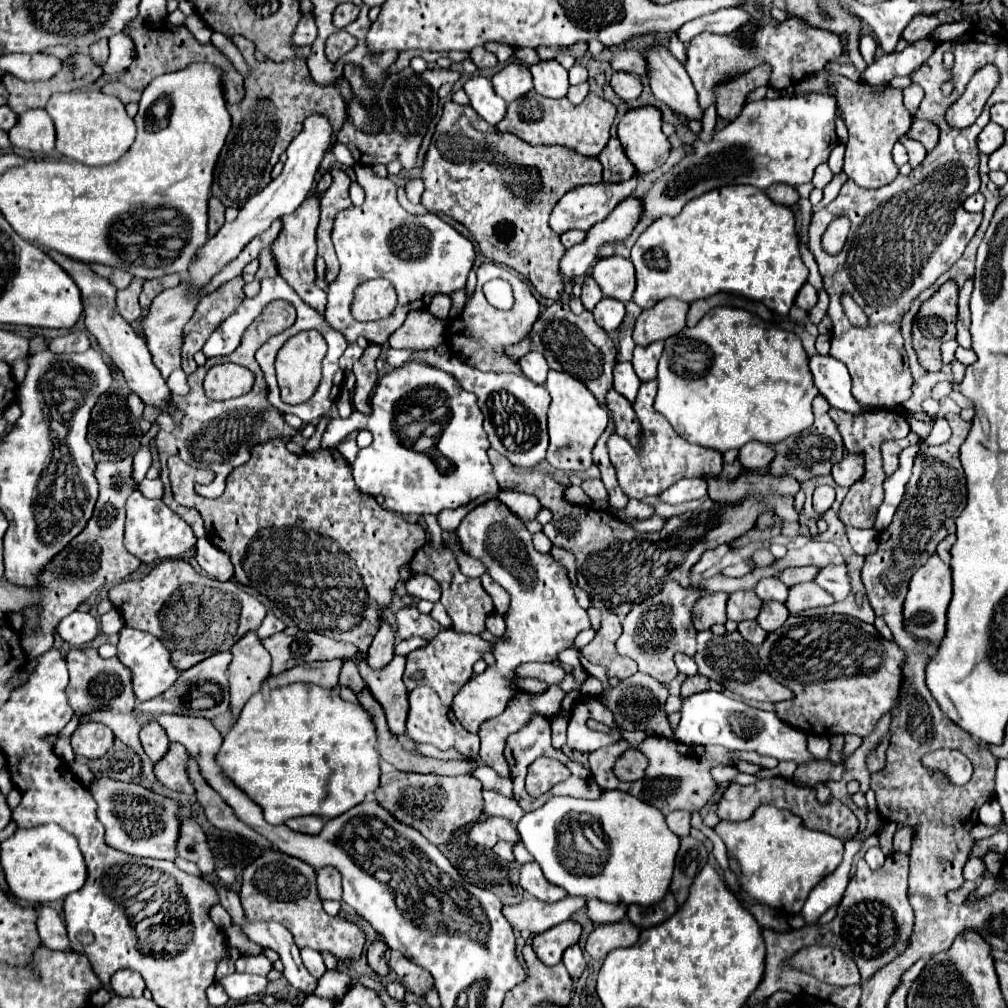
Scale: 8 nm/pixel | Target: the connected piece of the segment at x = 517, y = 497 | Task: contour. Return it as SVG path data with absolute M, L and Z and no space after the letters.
M502 490L498 494L498 498L522 520L536 520L536 516L542 508L542 504L534 496L524 494L524 492L516 492L516 490Z

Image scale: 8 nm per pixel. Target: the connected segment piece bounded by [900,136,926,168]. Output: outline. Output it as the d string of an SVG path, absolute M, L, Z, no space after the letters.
M900 136L900 142L902 142L904 148L908 150L908 156L910 156L910 164L912 164L912 168L916 168L916 166L926 158L926 148L924 148L920 142L916 142L916 140L908 138L908 136Z

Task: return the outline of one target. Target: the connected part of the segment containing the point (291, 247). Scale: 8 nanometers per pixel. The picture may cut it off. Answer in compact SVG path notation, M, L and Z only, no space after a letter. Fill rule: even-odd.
M312 194L308 200L300 204L292 214L284 216L284 228L276 242L272 244L272 256L276 260L278 274L298 292L298 296L312 306L318 314L326 310L326 292L316 286L316 272L314 272L314 258L316 258L316 226L318 226L318 198Z

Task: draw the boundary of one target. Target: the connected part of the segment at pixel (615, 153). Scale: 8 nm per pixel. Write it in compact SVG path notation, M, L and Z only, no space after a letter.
M610 138L606 148L598 154L598 160L604 166L604 182L622 182L632 178L636 172L636 168L624 154L618 138Z

